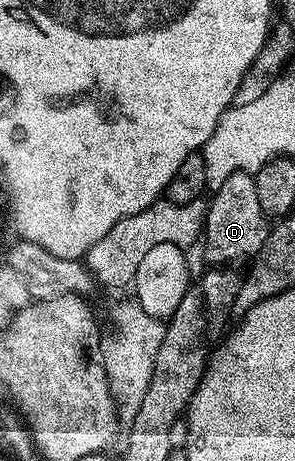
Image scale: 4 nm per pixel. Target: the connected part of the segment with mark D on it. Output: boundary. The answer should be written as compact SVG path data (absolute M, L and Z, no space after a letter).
M243 172L228 176L220 188L213 191L212 197L214 199L209 199L204 233L200 239L200 246L203 246L203 250L200 250L201 257L206 257L210 261L209 265L214 268L226 268L238 264L234 262L245 263L253 259L272 229L268 216L260 208L260 200L256 197L254 174Z

